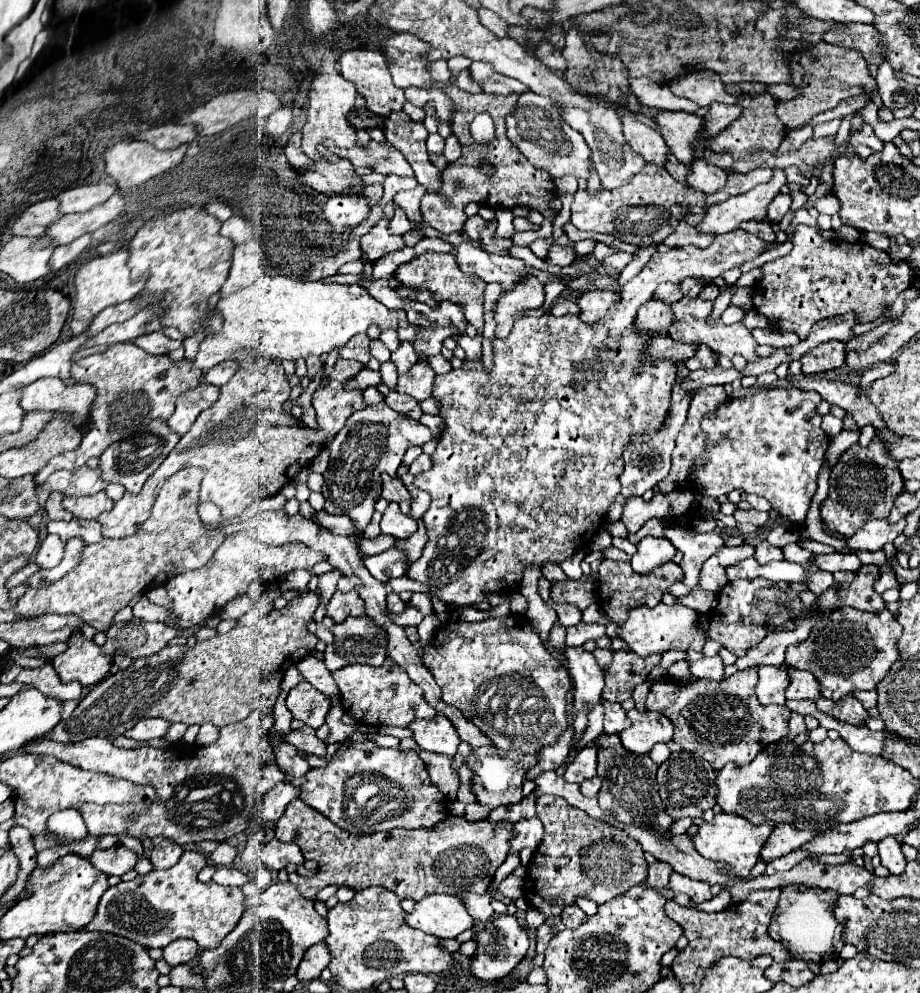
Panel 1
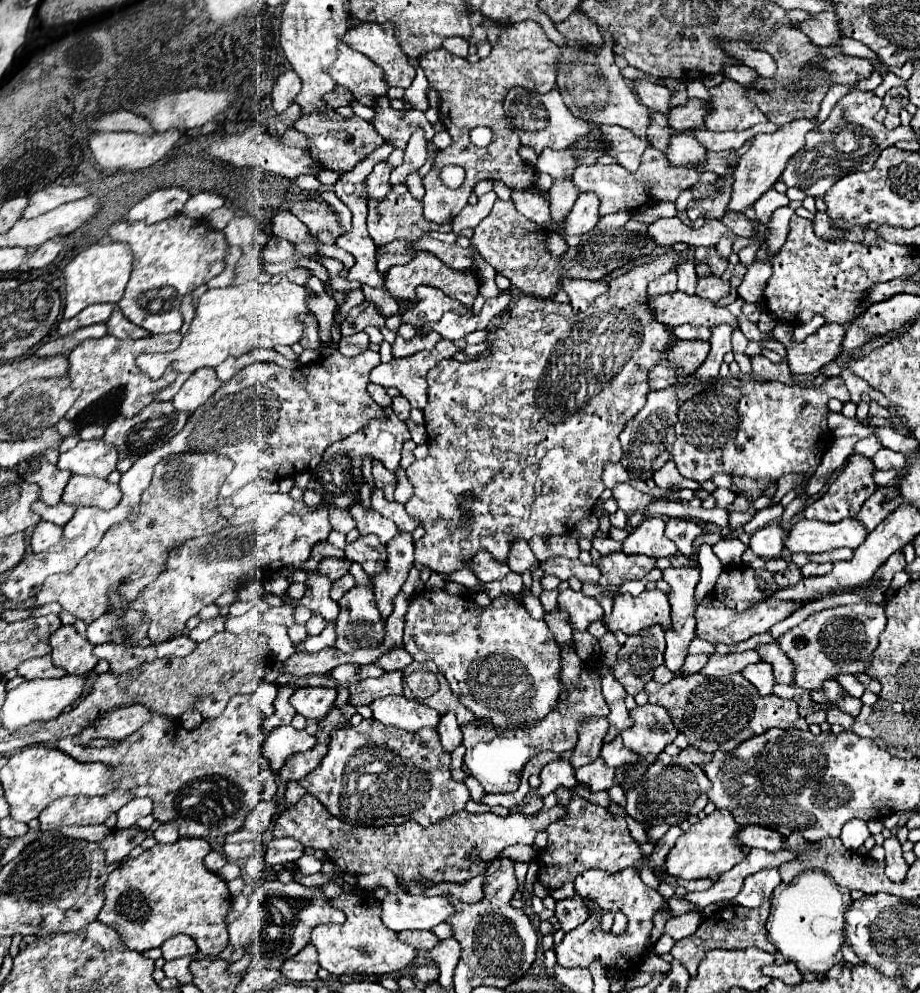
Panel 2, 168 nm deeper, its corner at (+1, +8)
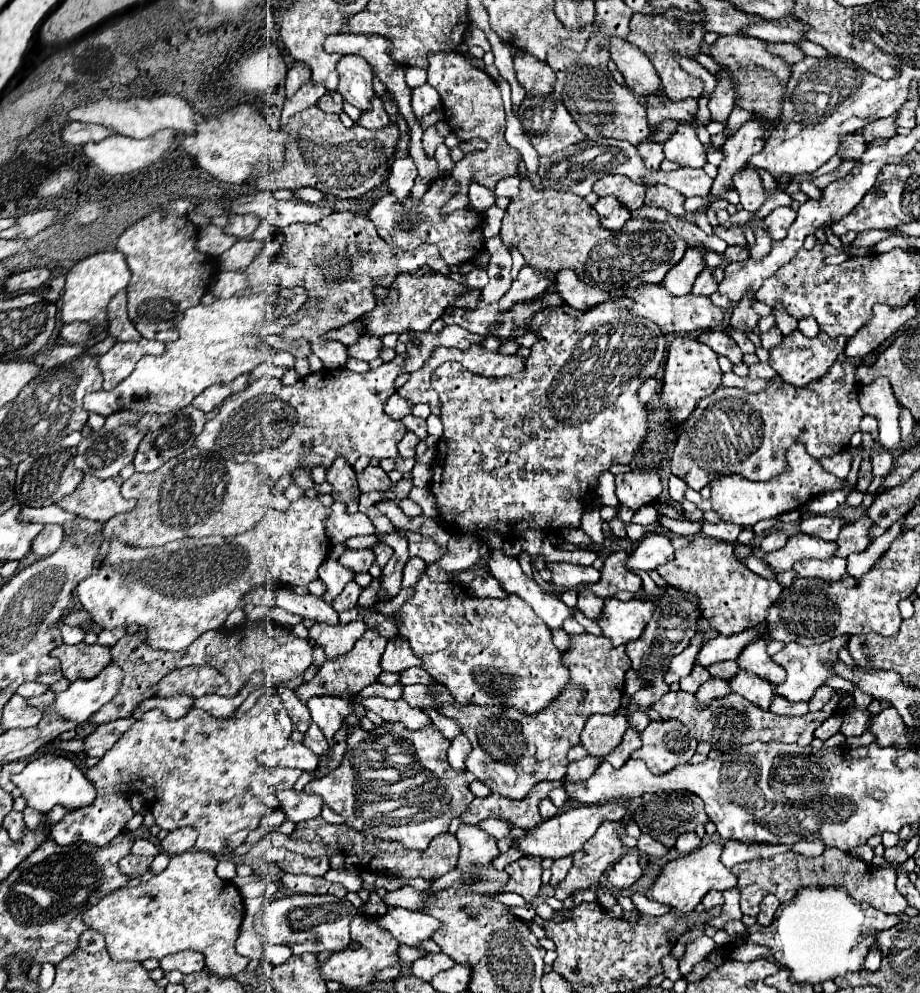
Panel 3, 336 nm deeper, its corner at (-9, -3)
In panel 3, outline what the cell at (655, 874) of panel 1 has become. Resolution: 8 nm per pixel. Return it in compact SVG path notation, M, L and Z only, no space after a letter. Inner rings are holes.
M692 831L692 833L684 833L684 835L680 835L678 837L678 841L676 841L676 851L678 853L690 853L690 851L694 851L694 849L698 849L700 847L700 837Z

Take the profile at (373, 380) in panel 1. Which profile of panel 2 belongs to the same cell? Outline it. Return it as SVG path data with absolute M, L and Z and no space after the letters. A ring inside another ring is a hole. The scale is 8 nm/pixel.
M440 340L432 350L416 352L408 358L398 358L390 364L378 364L370 372L370 380L384 388L398 388L408 398L412 408L424 408L428 386L426 374L444 358L450 358L458 348L450 340Z

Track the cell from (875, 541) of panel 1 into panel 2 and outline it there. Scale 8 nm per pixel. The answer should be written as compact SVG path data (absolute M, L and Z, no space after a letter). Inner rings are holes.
M804 518L792 526L784 546L790 552L806 552L806 554L826 552L842 546L856 550L866 536L868 528L858 518L844 518L842 522L836 524Z

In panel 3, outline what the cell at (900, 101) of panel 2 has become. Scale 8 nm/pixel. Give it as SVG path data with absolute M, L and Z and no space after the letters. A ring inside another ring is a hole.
M894 115L886 117L886 119L878 119L870 125L866 125L862 129L864 141L872 143L874 139L886 139L886 137L894 137L896 135L896 125L894 125Z

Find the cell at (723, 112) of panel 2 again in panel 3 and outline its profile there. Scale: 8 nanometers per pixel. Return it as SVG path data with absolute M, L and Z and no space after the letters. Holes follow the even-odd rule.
M720 71L718 75L716 75L716 89L710 93L710 103L708 103L708 107L710 107L710 113L712 113L712 119L714 121L722 121L722 123L726 123L728 121L728 115L730 115L730 111L732 111L732 107L734 107L734 95L732 95L732 83L730 83L730 79L728 79L728 73L724 73L724 71Z

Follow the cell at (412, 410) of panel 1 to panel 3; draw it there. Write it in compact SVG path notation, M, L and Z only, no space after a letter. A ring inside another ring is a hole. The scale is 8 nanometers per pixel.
M408 415L402 419L402 423L406 425L408 431L412 431L418 439L426 439L428 433L426 433L426 421L420 419L420 417L414 417L414 415Z

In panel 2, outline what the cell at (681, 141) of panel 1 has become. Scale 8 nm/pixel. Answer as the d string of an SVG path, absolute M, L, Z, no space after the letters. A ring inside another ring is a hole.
M636 80L634 82L636 94L640 98L640 102L650 110L650 112L660 112L660 114L668 114L670 112L670 100L672 100L672 92L668 92L666 86L656 84L656 82L648 82L648 80Z

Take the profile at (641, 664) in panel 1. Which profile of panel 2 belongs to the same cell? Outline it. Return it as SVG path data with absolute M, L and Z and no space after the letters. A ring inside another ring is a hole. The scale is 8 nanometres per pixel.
M652 626L638 636L626 636L620 632L614 636L622 648L612 674L626 688L626 692L634 696L646 682L652 680L654 668L664 664L664 630L660 626Z

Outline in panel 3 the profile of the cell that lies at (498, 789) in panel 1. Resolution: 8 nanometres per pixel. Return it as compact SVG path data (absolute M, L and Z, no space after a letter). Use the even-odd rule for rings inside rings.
M590 633L572 635L570 647L564 651L564 665L568 665L568 671L570 671L570 679L568 679L568 685L564 685L564 693L560 693L560 697L556 697L556 701L552 701L548 709L542 709L540 713L536 713L536 717L528 717L526 713L520 713L516 709L500 709L498 705L486 707L486 705L456 703L456 705L440 705L436 709L444 717L454 719L460 725L462 733L470 739L472 751L466 759L466 769L472 771L476 779L484 781L492 791L510 799L518 799L518 797L526 797L532 787L540 781L564 779L568 769L566 753L572 745L578 745L580 731L584 729L586 719L594 713L614 713L616 709L620 709L620 697L622 697L620 687L624 685L626 669L630 669L630 661L624 651L624 645L612 647L606 637L594 637Z

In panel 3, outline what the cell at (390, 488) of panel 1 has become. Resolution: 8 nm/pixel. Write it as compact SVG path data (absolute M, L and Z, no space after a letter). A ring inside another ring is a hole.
M368 465L364 471L356 473L356 479L358 479L360 493L386 491L392 485L392 481L388 479L388 475L380 467L374 467L374 465Z

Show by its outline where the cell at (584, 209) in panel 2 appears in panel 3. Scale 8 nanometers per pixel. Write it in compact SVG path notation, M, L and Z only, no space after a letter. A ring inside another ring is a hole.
M600 197L594 209L600 215L602 227L612 229L612 231L620 231L626 225L626 221L632 217L632 211L624 209L624 205L616 201L616 197Z

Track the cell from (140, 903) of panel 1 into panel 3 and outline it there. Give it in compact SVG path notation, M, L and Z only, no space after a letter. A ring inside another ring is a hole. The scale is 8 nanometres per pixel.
M190 849L182 855L176 855L170 859L170 865L164 873L154 875L136 887L120 889L100 899L98 905L84 913L84 923L94 931L104 933L108 953L114 961L144 961L150 957L162 959L166 955L192 949L206 957L206 967L210 973L218 977L234 977L250 963L248 957L238 955L234 949L234 941L244 919L244 899L232 881L224 881L216 875L216 865L218 859L204 851Z

